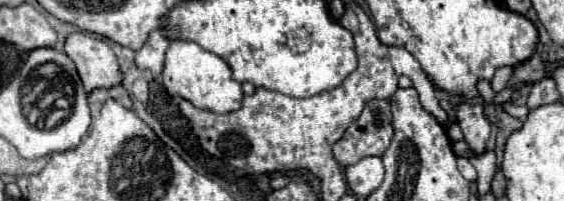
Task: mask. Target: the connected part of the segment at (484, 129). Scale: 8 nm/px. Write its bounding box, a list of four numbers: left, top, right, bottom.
[457,105,491,155]

